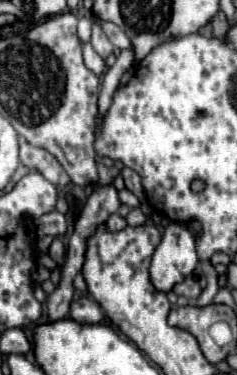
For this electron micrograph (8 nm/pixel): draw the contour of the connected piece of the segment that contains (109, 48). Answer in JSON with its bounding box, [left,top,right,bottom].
[91,18,113,60]

